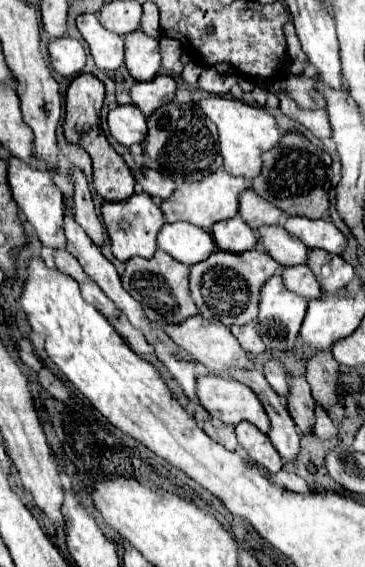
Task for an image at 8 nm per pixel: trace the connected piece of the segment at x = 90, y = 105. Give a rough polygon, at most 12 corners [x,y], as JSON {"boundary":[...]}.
{"boundary":[[78,74],[66,90],[64,136],[94,164],[110,202],[134,194],[134,176],[100,126],[104,84]]}

